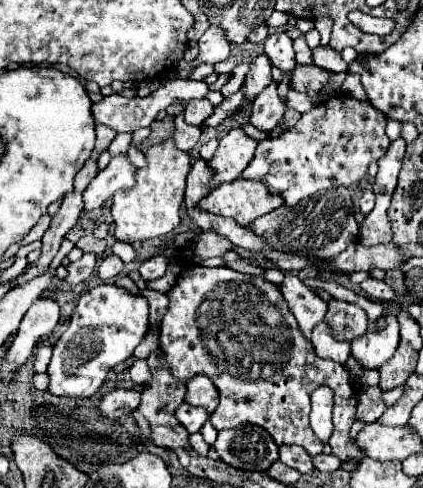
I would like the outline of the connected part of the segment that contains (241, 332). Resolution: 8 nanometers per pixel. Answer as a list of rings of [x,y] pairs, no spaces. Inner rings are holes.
[[[195,265],[183,269],[177,275],[175,285],[165,295],[169,305],[159,325],[159,347],[175,379],[189,381],[191,377],[205,373],[213,381],[219,391],[219,405],[211,415],[211,423],[217,431],[251,423],[263,427],[277,445],[299,445],[311,457],[319,453],[333,453],[341,461],[359,457],[359,451],[355,451],[355,441],[349,437],[357,407],[357,391],[349,383],[349,373],[345,367],[339,367],[339,363],[319,359],[315,355],[311,341],[299,335],[295,317],[291,315],[285,299],[279,295],[277,285],[265,281],[263,277],[243,275],[227,267],[207,269]],[[319,385],[333,389],[333,433],[327,443],[317,439],[309,425],[311,393]]]

